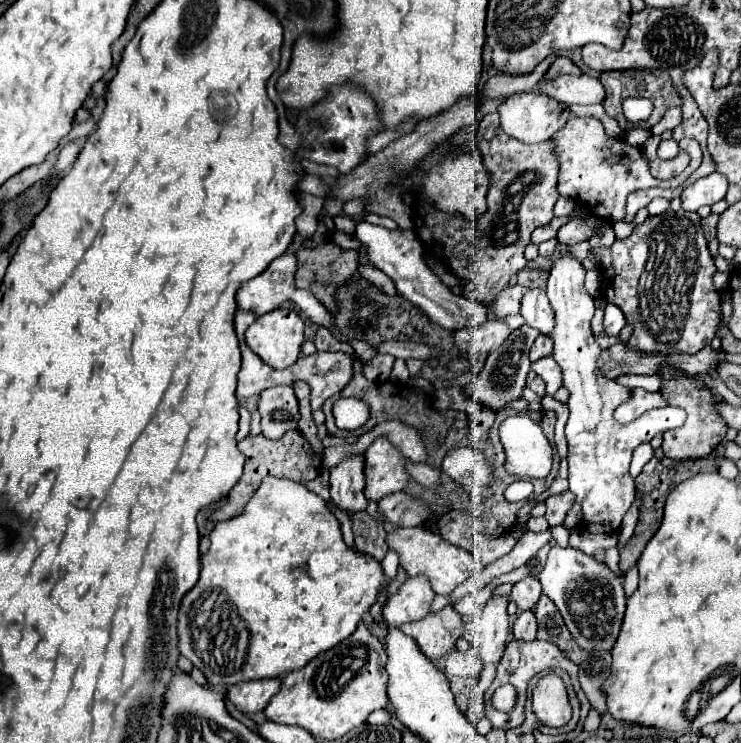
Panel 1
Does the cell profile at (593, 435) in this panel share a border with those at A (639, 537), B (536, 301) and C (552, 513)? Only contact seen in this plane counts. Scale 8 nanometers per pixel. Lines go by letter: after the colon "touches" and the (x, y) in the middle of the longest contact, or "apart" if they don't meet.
A: touches (634, 487)
B: touches (552, 310)
C: touches (573, 494)

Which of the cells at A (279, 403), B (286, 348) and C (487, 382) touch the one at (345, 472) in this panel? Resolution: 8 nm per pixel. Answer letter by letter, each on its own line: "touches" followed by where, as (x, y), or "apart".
A: apart
B: apart
C: apart

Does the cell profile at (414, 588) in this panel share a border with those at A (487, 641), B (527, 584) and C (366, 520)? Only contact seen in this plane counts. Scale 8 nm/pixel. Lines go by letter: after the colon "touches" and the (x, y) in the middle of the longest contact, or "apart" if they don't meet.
A: apart
B: apart
C: apart

